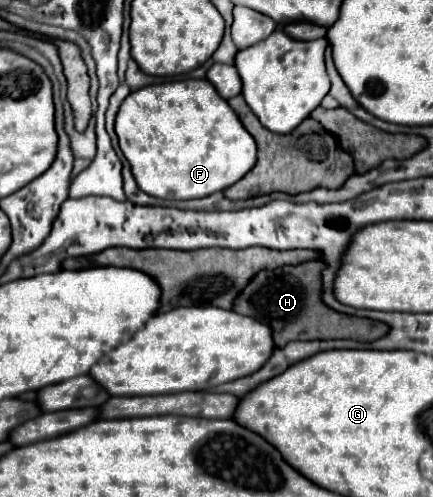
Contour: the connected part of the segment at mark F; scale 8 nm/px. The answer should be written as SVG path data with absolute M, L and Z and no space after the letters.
M174 80L130 92L116 114L120 148L142 192L190 200L222 192L256 164L256 142L208 80Z

